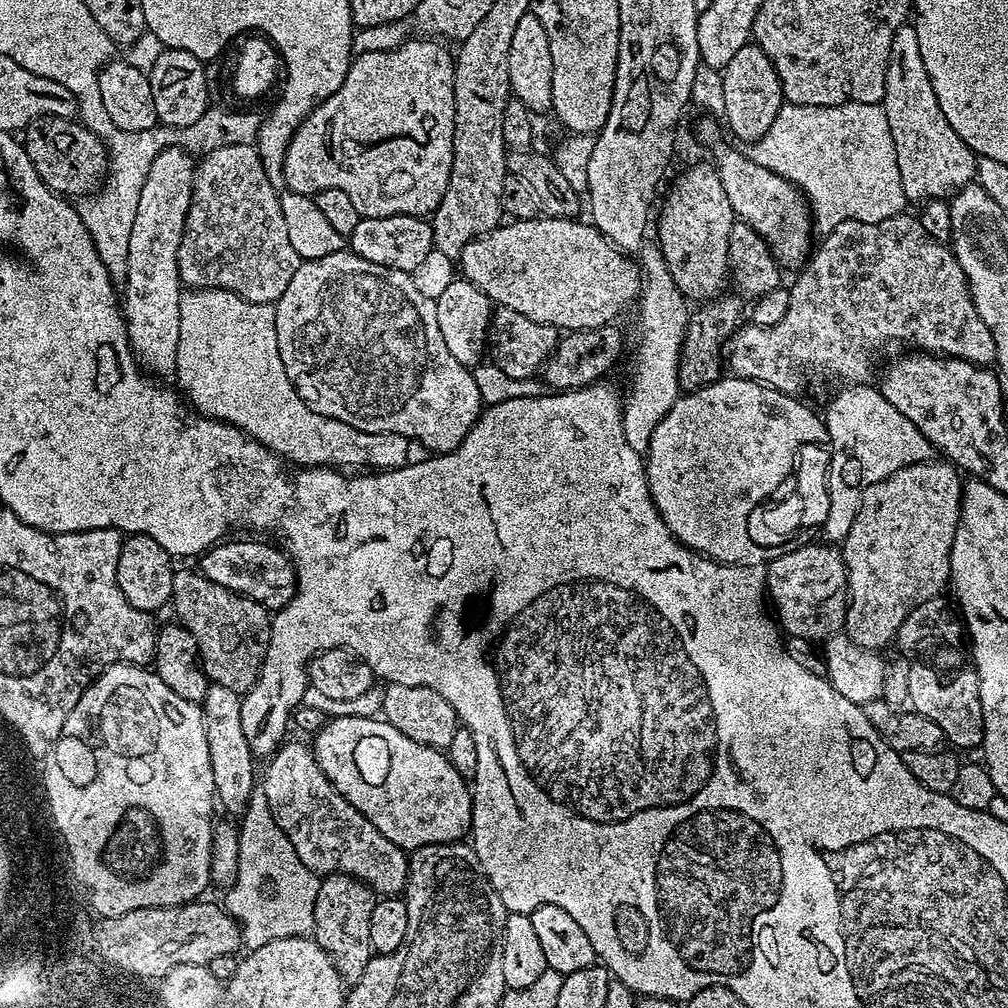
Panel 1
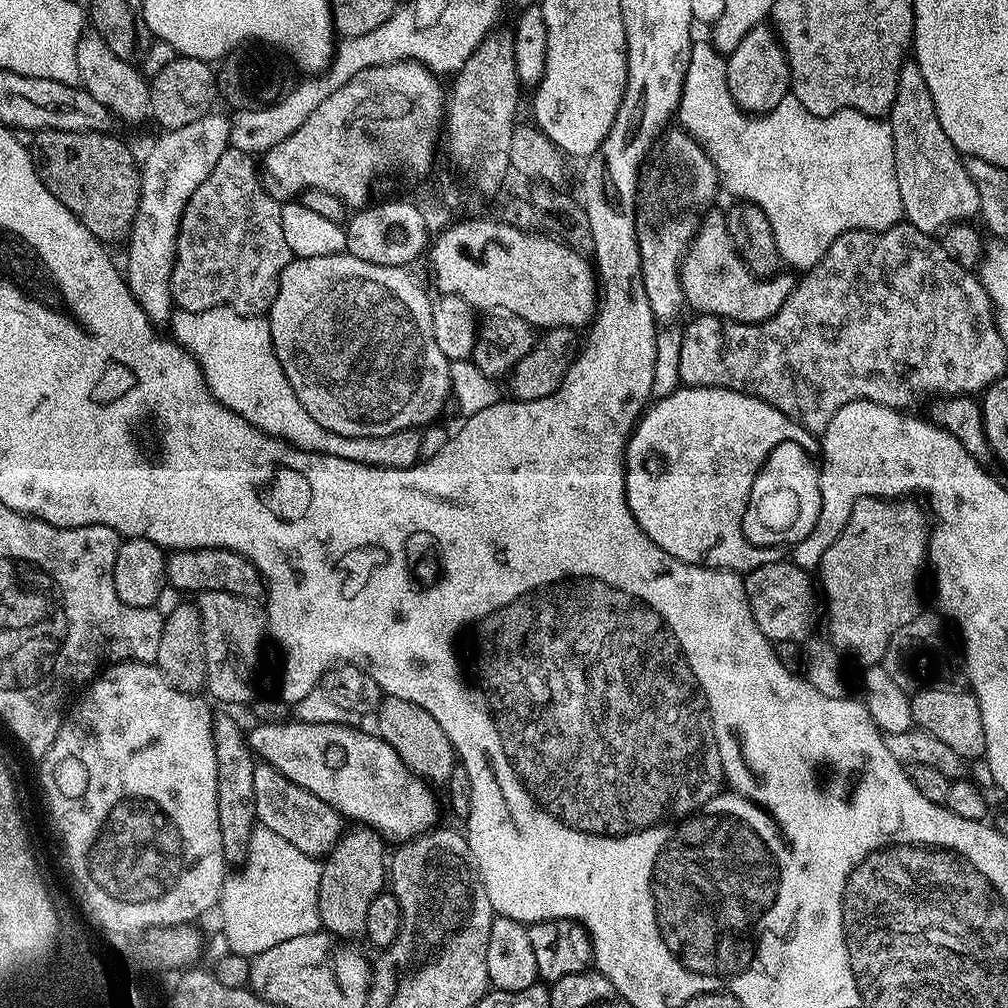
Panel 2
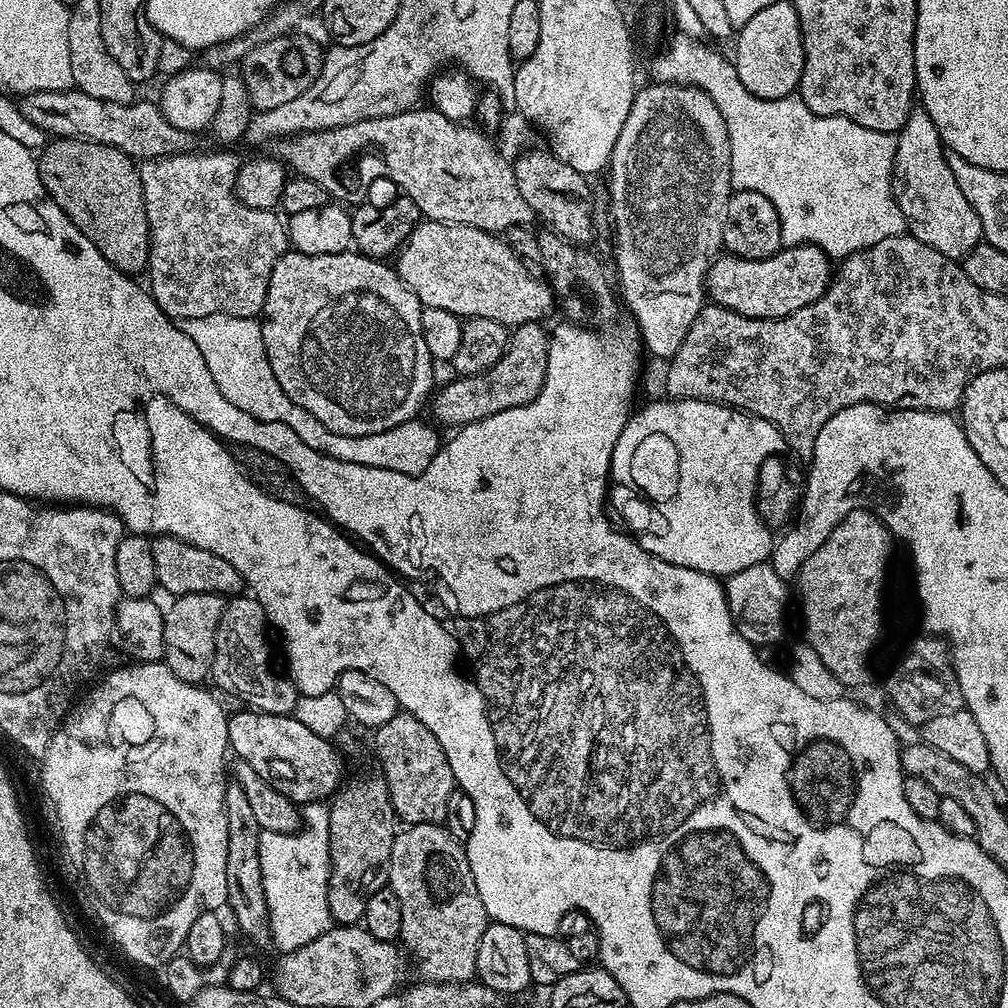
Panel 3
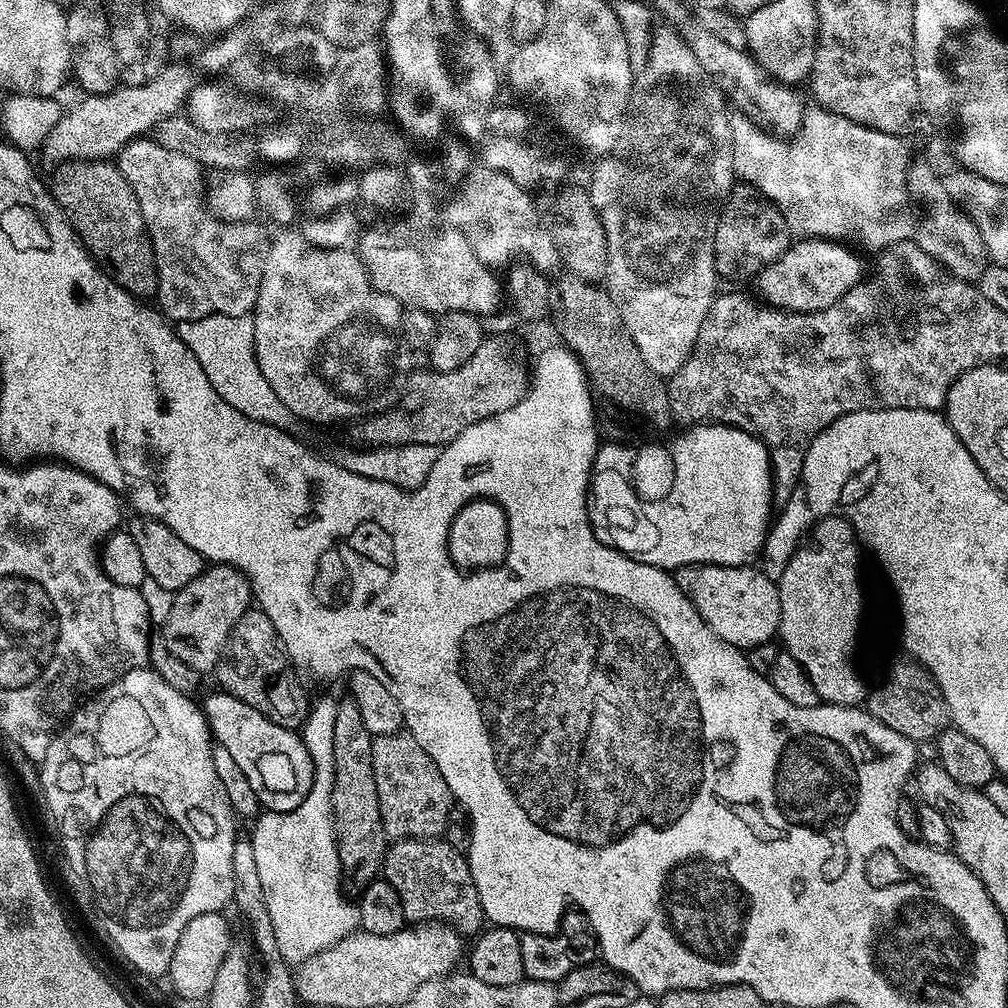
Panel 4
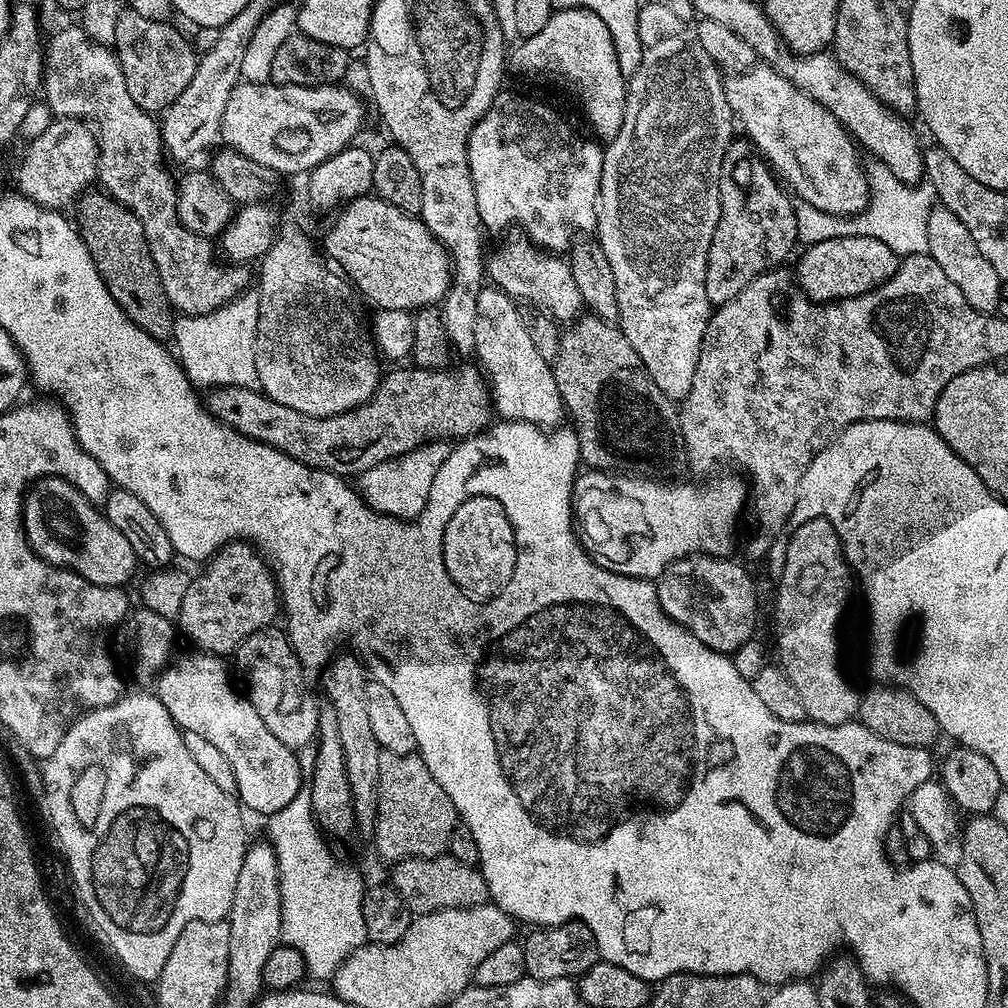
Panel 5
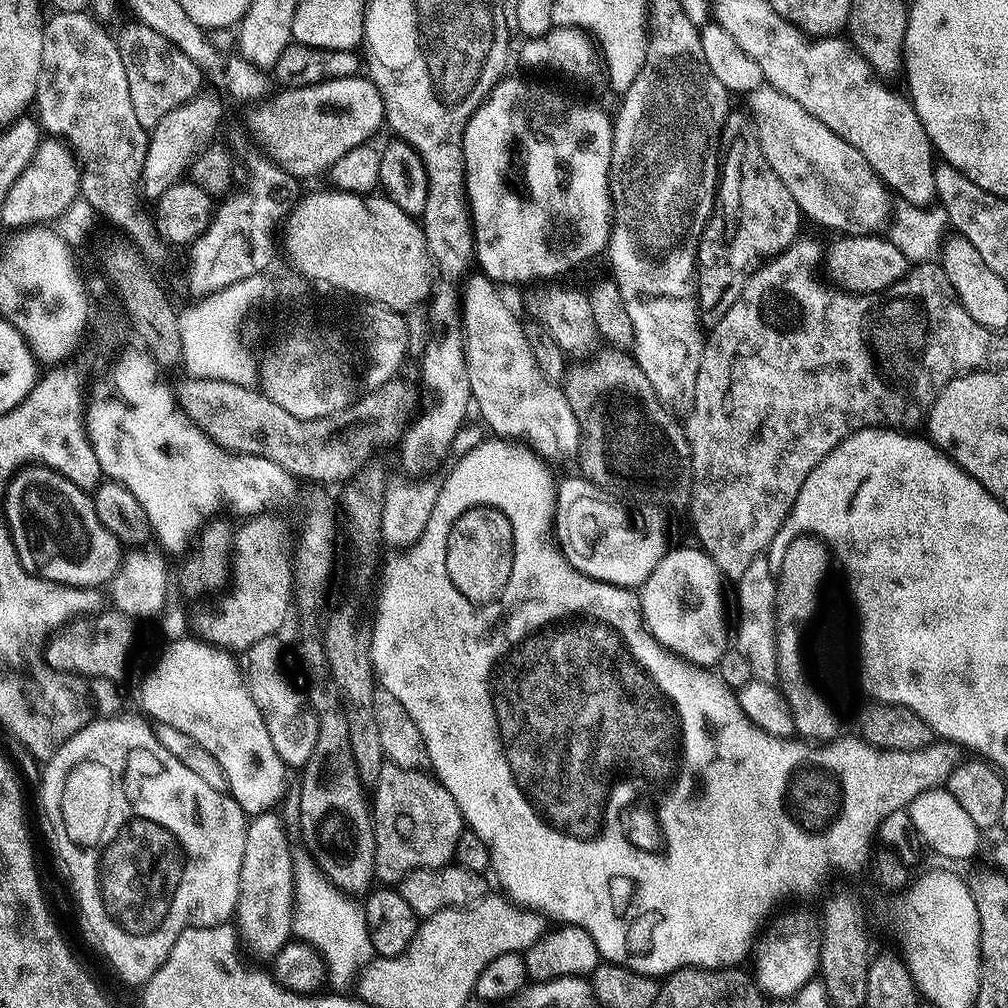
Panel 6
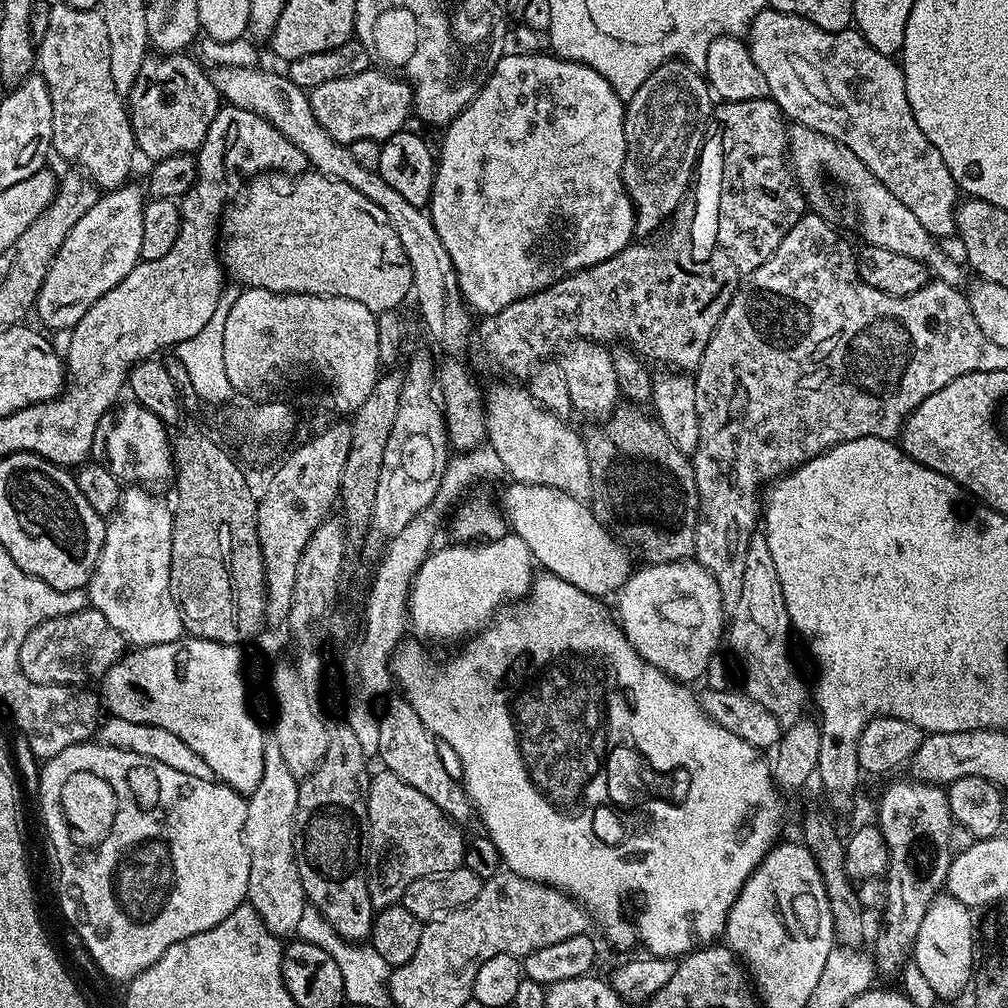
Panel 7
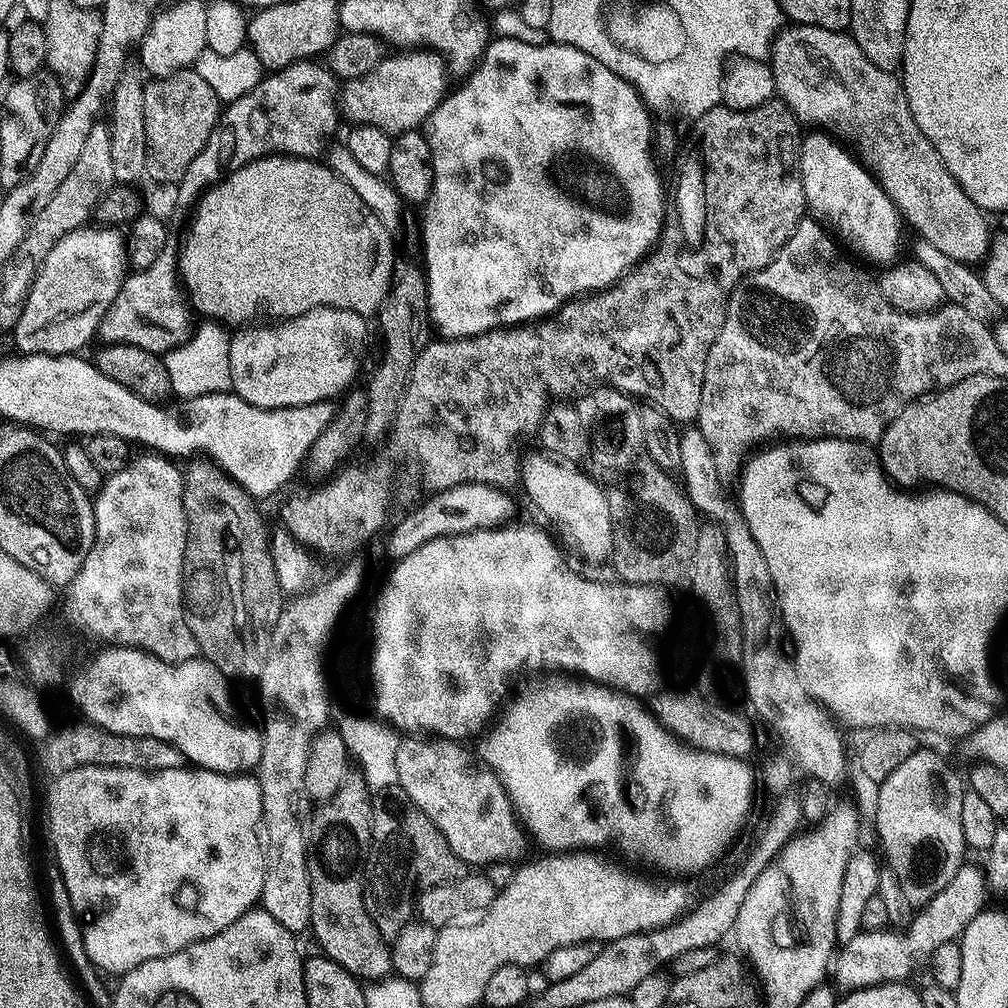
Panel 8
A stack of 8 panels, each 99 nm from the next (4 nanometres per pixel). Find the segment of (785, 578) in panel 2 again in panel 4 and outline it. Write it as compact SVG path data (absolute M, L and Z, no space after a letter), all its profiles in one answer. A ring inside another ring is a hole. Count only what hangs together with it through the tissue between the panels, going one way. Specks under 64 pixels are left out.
M689 564L679 569L678 583L706 621L725 644L741 650L756 648L775 637L780 630L780 590L777 581L767 571L755 572L755 567Z

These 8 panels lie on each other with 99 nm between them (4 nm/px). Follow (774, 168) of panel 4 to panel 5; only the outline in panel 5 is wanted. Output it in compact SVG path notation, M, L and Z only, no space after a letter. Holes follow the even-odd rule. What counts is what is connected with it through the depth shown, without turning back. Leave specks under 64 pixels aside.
M879 162L867 165L868 207L856 216L831 216L803 202L796 204L796 239L801 245L817 244L839 236L869 236L890 246L897 256L923 256L928 251L926 224L934 207L923 187L904 184L894 178L894 170Z

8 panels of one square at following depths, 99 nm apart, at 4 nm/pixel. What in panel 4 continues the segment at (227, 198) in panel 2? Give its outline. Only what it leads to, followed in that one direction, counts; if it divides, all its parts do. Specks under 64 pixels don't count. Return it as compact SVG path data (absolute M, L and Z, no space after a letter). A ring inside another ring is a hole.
M137 138L125 144L118 153L118 167L122 177L126 178L137 195L138 205L142 210L142 218L145 219L145 230L153 246L154 258L156 259L157 286L154 293L155 303L159 311L163 312L169 321L179 322L182 320L201 320L207 316L247 316L256 307L258 290L262 286L262 270L266 266L270 232L257 222L245 222L243 224L227 224L216 216L213 216L206 207L206 172L200 167L194 158L186 158L186 154L174 154L174 150L166 150L155 138Z

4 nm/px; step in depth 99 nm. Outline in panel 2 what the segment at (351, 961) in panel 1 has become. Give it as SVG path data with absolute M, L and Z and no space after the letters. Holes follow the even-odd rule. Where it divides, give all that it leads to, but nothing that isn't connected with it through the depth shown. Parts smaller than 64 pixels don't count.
M352 826L332 847L323 861L318 886L318 914L323 931L337 938L364 936L370 902L386 888L386 841L379 832L365 826Z

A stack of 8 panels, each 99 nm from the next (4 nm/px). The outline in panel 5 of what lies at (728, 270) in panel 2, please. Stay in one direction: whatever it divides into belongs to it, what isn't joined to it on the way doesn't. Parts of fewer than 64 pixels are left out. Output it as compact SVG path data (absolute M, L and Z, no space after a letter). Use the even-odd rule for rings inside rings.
M839 236L809 244L803 249L796 264L794 280L800 283L799 291L812 302L845 300L866 294L882 286L898 270L901 257L886 242L869 236Z

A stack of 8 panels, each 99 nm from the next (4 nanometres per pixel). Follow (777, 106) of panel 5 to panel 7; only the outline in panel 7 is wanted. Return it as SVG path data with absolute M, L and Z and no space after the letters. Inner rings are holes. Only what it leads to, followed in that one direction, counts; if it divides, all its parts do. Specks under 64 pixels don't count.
M797 124L789 131L786 155L809 205L820 204L824 200L824 184L820 179L825 172L834 183L840 184L845 198L852 203L852 208L856 211L856 224L860 227L860 236L865 245L882 246L882 250L894 250L894 254L914 258L914 262L922 262L935 279L955 288L963 285L961 261L950 258L940 249L937 237L930 235L926 226L918 222L917 216L902 206L902 202L898 202L898 198L894 198L894 194L890 194L890 190L886 190L886 186L882 186L882 182L878 182L870 170L866 170L862 158L858 158L854 150L842 146L837 140L826 138L826 134L818 134Z

